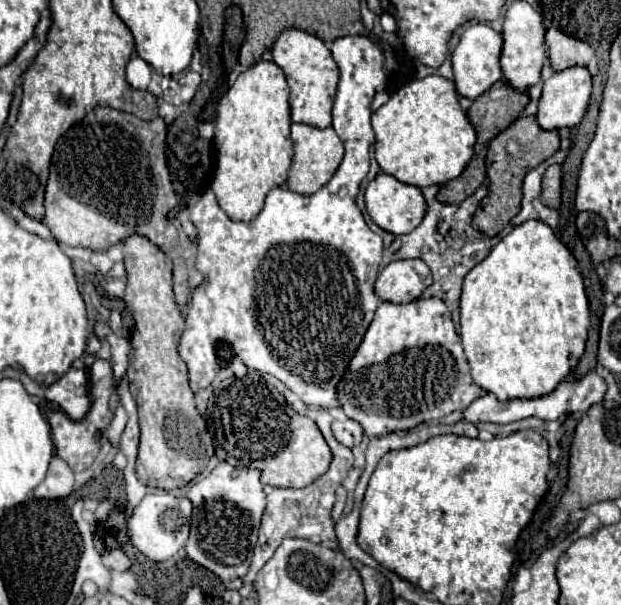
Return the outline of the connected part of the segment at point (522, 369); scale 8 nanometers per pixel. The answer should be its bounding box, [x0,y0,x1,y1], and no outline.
[461,219,590,401]

